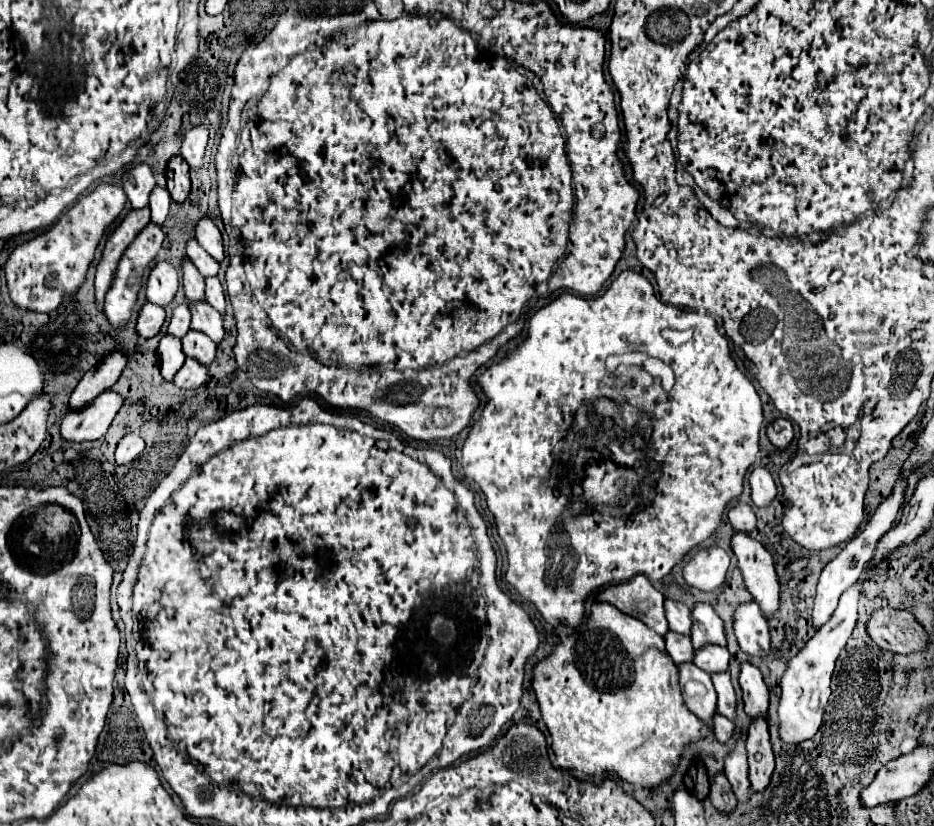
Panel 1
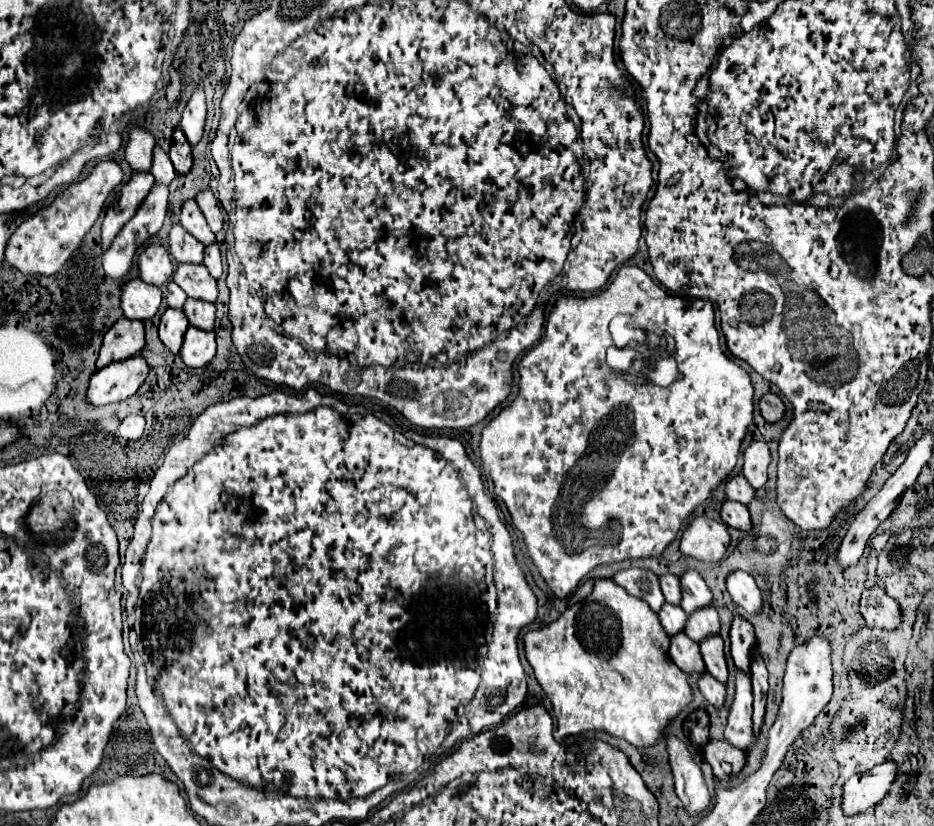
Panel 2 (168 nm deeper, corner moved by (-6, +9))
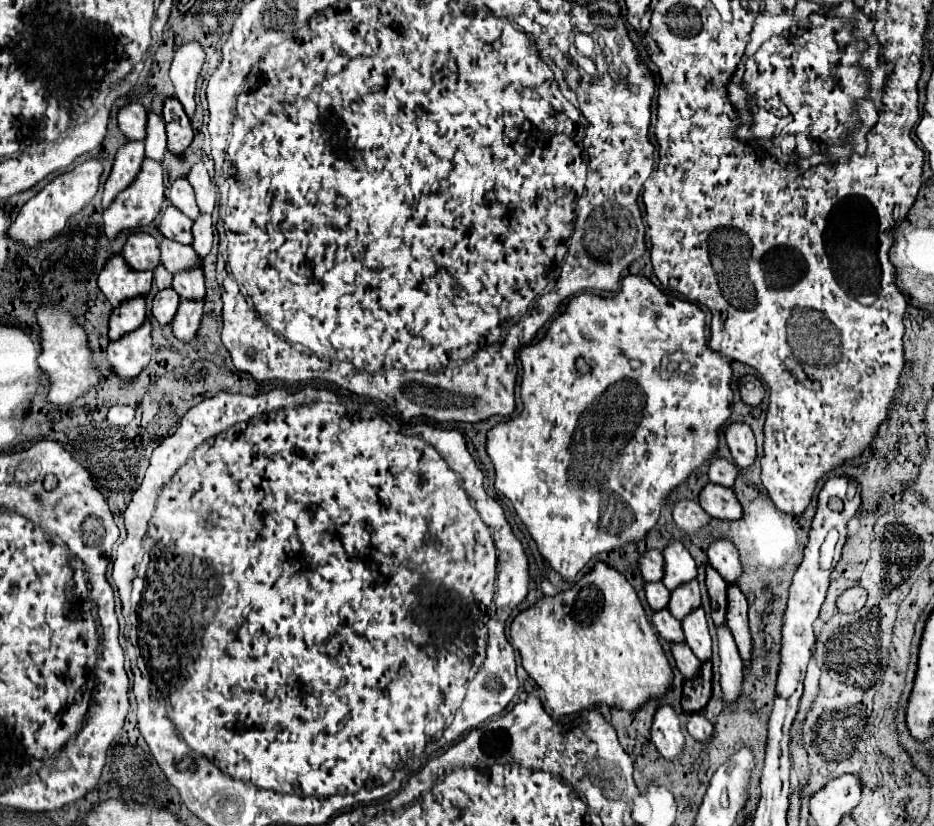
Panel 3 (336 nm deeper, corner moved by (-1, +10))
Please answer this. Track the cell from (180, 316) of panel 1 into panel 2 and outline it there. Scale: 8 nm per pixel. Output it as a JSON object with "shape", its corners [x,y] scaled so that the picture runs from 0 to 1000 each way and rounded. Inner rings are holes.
{"shape":[[[182,340],[180,343],[180,357],[178,357],[178,364],[180,364],[180,369],[184,372],[184,374],[197,374],[197,364],[199,364],[201,360],[199,360],[199,355],[186,343],[186,340]]]}

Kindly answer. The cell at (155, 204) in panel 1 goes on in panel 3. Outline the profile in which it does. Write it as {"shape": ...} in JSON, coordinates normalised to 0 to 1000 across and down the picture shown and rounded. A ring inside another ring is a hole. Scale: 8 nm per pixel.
{"shape":[[[168,136],[157,138],[157,165],[155,165],[155,189],[172,196],[179,182],[177,145]]]}

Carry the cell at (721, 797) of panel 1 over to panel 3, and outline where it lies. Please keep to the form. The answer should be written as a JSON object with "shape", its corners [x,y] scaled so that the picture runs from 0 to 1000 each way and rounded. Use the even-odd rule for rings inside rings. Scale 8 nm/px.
{"shape":[[[742,862],[738,867],[738,874],[736,874],[736,886],[744,893],[744,896],[759,896],[761,889],[763,889],[763,877],[755,869],[753,862]]]}

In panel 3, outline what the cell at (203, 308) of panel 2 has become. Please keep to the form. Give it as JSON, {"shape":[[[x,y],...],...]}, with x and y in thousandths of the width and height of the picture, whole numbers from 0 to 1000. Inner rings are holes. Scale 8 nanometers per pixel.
{"shape":[[[204,324],[204,329],[187,329],[185,349],[192,354],[194,361],[202,361],[202,363],[219,361],[217,324]]]}

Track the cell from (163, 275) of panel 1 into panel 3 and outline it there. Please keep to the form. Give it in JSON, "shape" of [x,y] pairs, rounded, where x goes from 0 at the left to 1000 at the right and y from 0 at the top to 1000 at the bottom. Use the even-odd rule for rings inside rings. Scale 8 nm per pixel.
{"shape":[[[153,278],[138,281],[132,298],[132,310],[145,327],[166,327],[166,322],[172,317],[168,291]]]}

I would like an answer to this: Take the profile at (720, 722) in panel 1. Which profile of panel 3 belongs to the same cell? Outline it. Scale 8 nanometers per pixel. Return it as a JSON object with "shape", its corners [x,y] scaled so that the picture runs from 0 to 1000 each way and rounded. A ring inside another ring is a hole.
{"shape":[[[716,780],[716,782],[718,782],[718,792],[729,816],[733,821],[744,821],[748,816],[751,804],[748,799],[744,799],[744,792],[740,789],[740,785],[736,785],[736,780]]]}

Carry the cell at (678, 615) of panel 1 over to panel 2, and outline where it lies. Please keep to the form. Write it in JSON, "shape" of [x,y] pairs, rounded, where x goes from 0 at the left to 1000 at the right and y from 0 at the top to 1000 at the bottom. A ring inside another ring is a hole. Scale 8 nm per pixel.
{"shape":[[[709,696],[707,699],[707,708],[709,708],[709,718],[711,718],[713,728],[717,732],[728,732],[728,728],[730,728],[728,701],[724,696]]]}

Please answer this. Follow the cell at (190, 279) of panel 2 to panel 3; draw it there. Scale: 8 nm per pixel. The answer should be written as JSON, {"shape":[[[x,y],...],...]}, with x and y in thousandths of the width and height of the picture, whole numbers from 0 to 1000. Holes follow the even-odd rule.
{"shape":[[[175,288],[170,293],[170,303],[172,303],[172,317],[183,332],[209,324],[213,320],[213,310],[202,295],[192,295],[187,291]]]}

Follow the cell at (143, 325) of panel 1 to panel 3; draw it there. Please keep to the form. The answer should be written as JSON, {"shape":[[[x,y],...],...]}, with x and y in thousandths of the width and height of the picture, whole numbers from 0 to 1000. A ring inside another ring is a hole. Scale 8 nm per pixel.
{"shape":[[[121,308],[110,329],[106,329],[106,349],[121,370],[127,370],[132,363],[157,356],[162,351],[164,329],[145,329],[130,308]]]}

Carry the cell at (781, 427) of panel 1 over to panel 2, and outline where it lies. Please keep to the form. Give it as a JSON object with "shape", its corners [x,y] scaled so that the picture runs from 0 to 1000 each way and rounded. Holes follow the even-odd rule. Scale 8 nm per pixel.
{"shape":[[[822,476],[814,483],[814,500],[822,512],[833,512],[837,510],[839,500],[842,500],[842,490],[837,488],[837,483],[829,476]]]}

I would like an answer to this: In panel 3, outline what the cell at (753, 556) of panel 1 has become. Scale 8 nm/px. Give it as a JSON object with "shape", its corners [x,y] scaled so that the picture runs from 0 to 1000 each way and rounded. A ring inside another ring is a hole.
{"shape":[[[757,584],[753,588],[751,598],[748,598],[748,610],[763,627],[789,630],[789,627],[796,625],[796,617],[793,617],[785,593],[783,591],[774,591],[772,586]]]}

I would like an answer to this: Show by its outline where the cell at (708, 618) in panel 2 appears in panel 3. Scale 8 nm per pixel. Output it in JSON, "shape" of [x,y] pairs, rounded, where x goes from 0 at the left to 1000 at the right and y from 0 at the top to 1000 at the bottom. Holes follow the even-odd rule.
{"shape":[[[740,702],[740,707],[731,707],[731,712],[723,712],[723,717],[718,717],[718,726],[714,731],[716,741],[725,751],[731,751],[731,746],[738,743],[740,738],[744,738],[746,734],[751,734],[751,719],[748,719],[746,702]]]}

